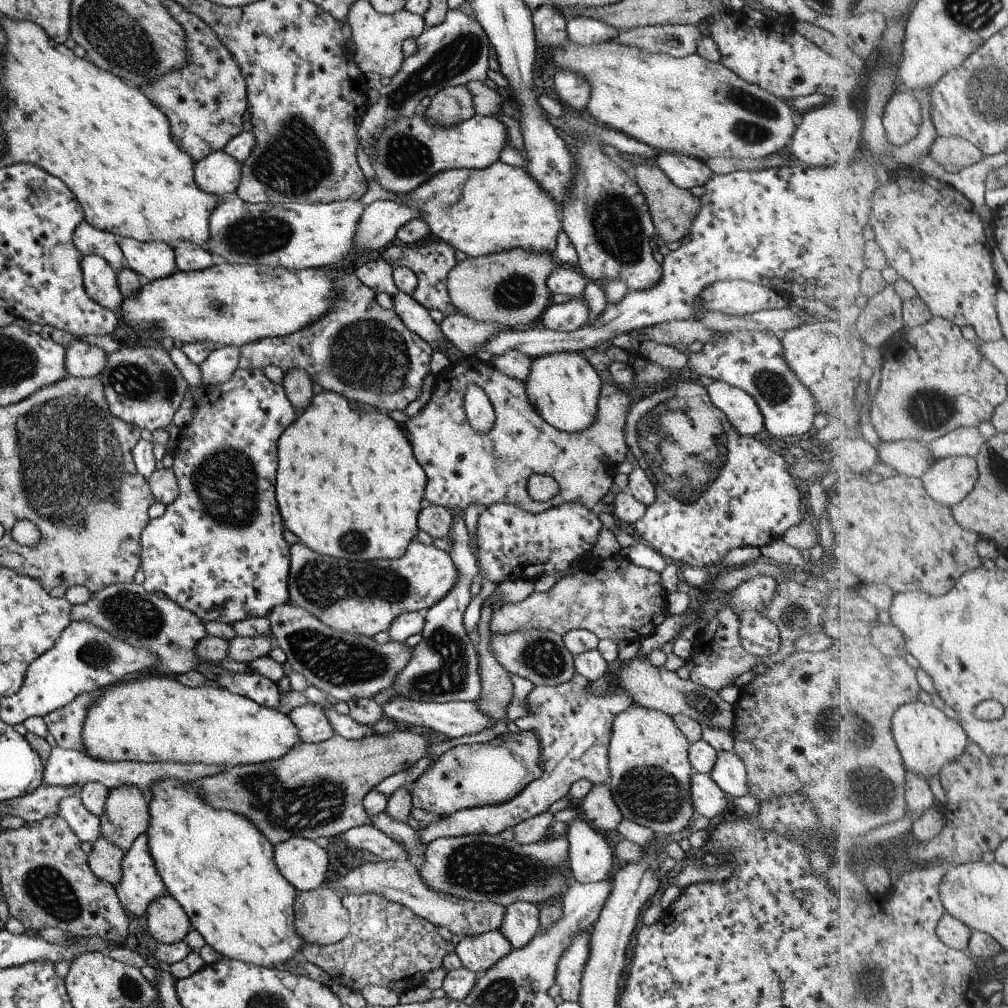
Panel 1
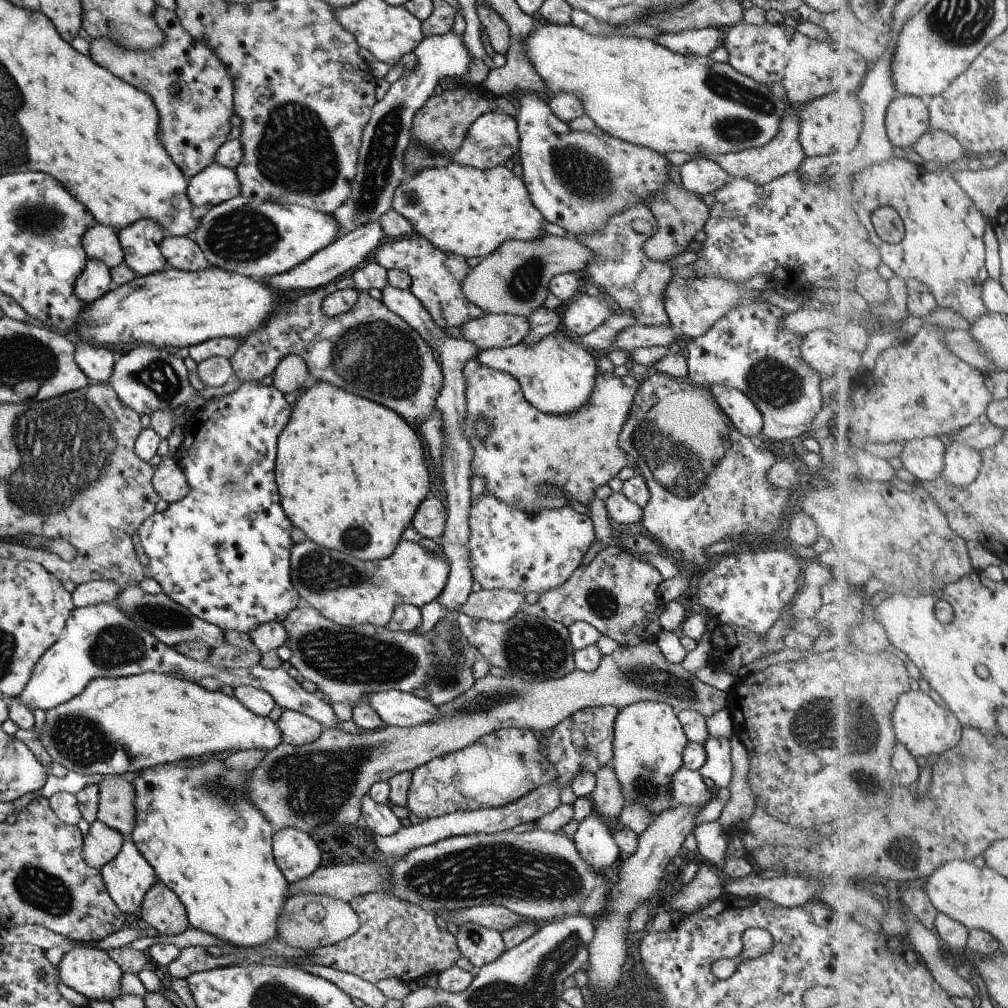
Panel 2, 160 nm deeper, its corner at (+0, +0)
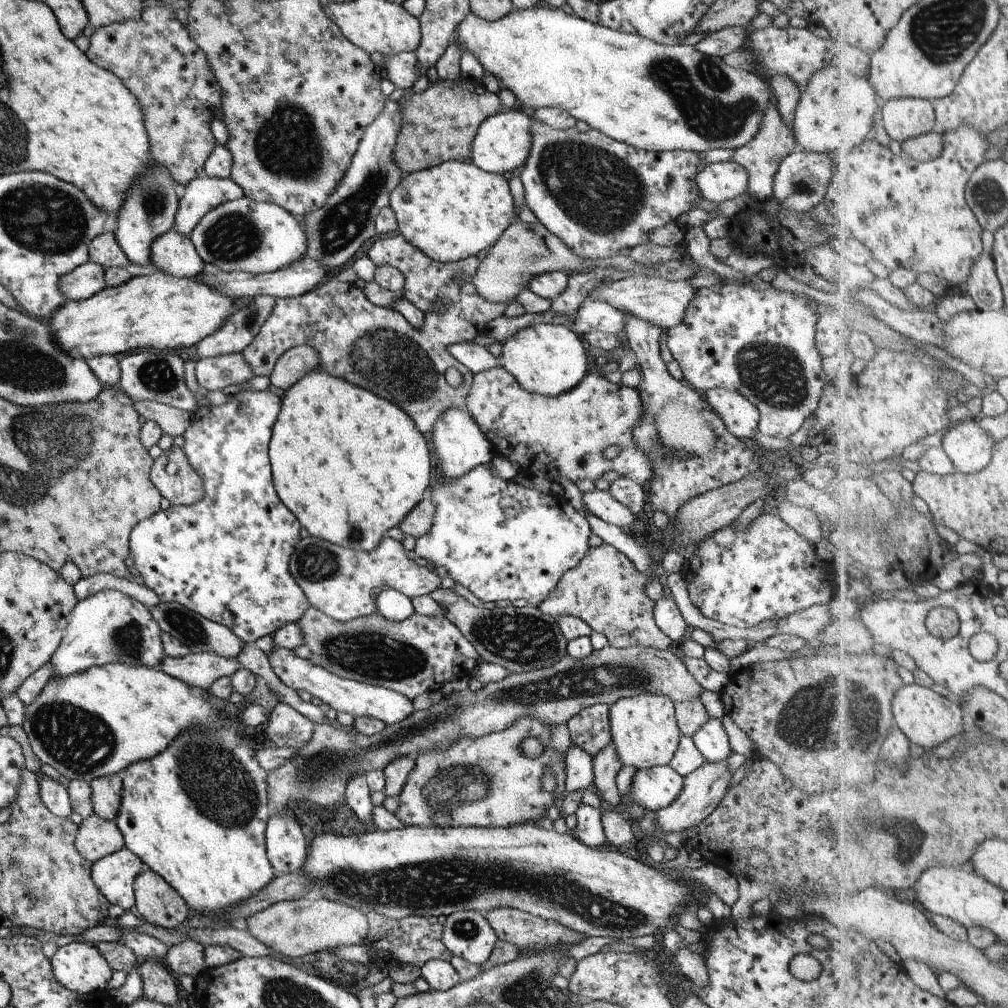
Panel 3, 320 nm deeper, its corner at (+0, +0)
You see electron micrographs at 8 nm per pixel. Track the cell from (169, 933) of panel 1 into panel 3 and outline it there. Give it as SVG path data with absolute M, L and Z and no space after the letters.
M152 870L141 871L132 884L135 910L153 926L174 928L187 920L189 908L168 882Z

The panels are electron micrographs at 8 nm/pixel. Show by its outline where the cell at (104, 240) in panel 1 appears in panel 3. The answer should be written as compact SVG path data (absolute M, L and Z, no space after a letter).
M110 232L101 233L87 245L88 260L101 268L129 266L129 259L123 254L115 237Z

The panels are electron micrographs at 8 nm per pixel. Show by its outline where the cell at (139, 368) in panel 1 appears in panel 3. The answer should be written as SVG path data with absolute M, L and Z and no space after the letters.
M143 349L139 354L123 356L119 360L118 365L120 368L120 379L117 387L132 401L148 400L179 409L180 411L195 412L195 396L185 387L185 381L183 380L183 361L179 356L175 354L169 355L169 352L165 352L165 350L158 349L157 352L152 352L151 350Z

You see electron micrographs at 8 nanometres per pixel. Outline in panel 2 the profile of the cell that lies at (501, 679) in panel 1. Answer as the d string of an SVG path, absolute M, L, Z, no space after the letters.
M643 641L635 646L619 645L611 654L602 655L596 669L589 672L573 669L561 678L548 678L537 682L526 681L517 676L496 677L487 673L483 678L474 680L463 694L457 695L452 701L437 705L434 708L436 717L424 723L408 727L384 725L378 729L359 730L356 734L343 732L337 728L323 728L313 742L294 747L282 740L274 749L266 752L259 767L248 772L248 786L245 787L245 793L250 796L250 801L261 811L261 814L264 814L273 832L280 828L293 827L309 833L314 826L331 820L357 825L360 824L360 800L373 783L386 781L394 774L403 771L411 772L433 757L440 757L471 746L478 738L493 731L499 729L549 731L558 722L579 709L605 705L620 709L639 701L663 701L675 712L689 709L698 712L702 717L708 717L725 706L727 697L727 693L702 683L681 665L670 663L659 652L655 642Z

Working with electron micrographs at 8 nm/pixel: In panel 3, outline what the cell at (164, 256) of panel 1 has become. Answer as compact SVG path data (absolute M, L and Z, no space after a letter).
M159 163L149 165L133 182L122 200L122 209L115 217L115 230L111 233L130 263L150 264L149 247L155 238L171 229L178 205L180 188L168 170Z

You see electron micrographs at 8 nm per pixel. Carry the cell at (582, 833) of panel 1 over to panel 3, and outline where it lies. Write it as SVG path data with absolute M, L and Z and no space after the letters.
M581 803L574 813L576 814L576 827L572 831L573 836L588 847L602 848L606 838L600 821L601 811Z

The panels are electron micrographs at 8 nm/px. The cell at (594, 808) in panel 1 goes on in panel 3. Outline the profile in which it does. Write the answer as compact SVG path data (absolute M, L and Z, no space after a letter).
M604 746L592 756L592 771L594 774L591 789L599 796L605 807L613 807L621 802L614 778L622 764L617 758L614 746Z

